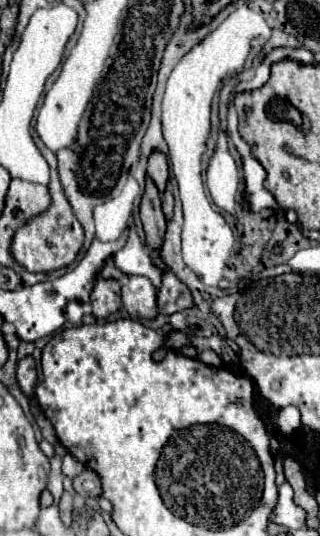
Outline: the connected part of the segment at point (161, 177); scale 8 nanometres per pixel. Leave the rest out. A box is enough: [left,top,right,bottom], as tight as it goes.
[148,151,168,193]

